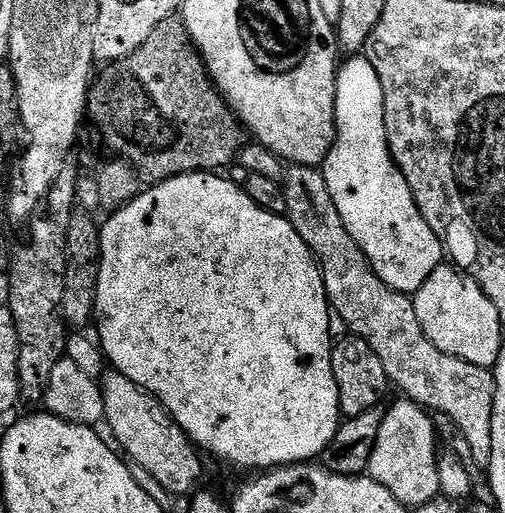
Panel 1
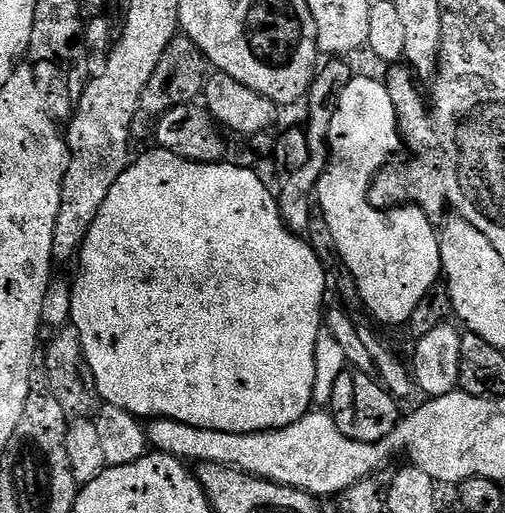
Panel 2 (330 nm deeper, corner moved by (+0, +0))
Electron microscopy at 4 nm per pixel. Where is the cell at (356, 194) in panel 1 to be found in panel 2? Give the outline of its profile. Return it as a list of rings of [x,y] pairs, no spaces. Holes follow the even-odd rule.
[[[353,76],[352,80],[345,86],[342,90],[342,94],[338,98],[336,109],[334,110],[334,118],[328,127],[328,150],[330,155],[326,161],[326,167],[322,174],[322,178],[316,184],[314,196],[318,201],[322,213],[323,227],[326,229],[327,235],[328,232],[332,235],[332,240],[336,243],[336,252],[340,255],[341,262],[348,267],[348,272],[352,275],[352,280],[356,283],[356,288],[360,291],[360,296],[364,299],[365,306],[372,311],[373,318],[381,320],[384,324],[400,324],[400,326],[404,326],[407,325],[411,315],[414,314],[414,308],[418,306],[418,302],[421,302],[422,298],[425,298],[426,294],[431,291],[432,288],[437,286],[442,273],[440,271],[440,237],[437,229],[434,227],[433,221],[429,219],[429,217],[423,214],[415,214],[416,216],[392,216],[396,214],[389,214],[385,209],[376,208],[368,200],[370,181],[376,177],[376,173],[379,172],[381,168],[385,167],[385,165],[395,157],[392,155],[394,155],[399,148],[402,148],[400,124],[396,121],[394,102],[390,102],[387,83],[385,83],[385,81],[370,81],[368,78]]]

